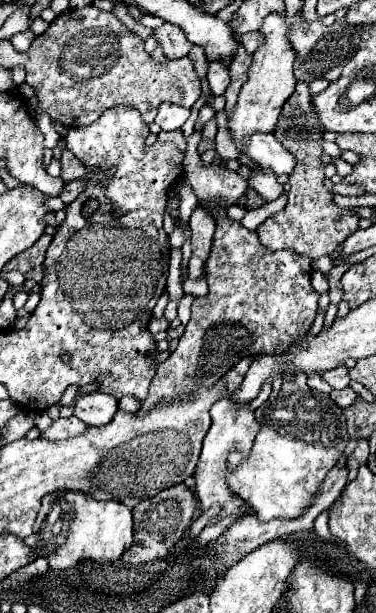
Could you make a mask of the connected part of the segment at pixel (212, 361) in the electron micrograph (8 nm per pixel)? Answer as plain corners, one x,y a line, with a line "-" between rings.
194,130
184,154
184,170
190,174
188,182
198,200
216,204
210,208
210,214
216,218
216,232
206,264
208,294
194,300
192,318
186,324
176,350
166,362
156,366
156,376
152,378
148,398
140,412
146,412
160,402
168,402
178,394
192,394
202,386
212,386
242,358
286,348
292,338
312,328
318,310
318,294
310,286
310,258
296,256
296,252
288,250
272,252
260,244
256,232
246,230
240,222
226,216
228,206
236,204
246,192
248,182
228,168
202,164
200,154
196,152
200,138
200,130

